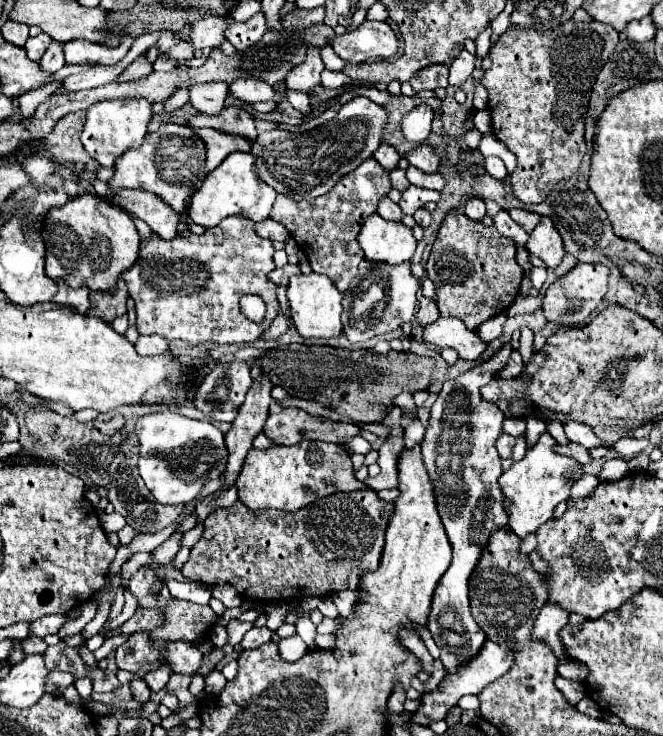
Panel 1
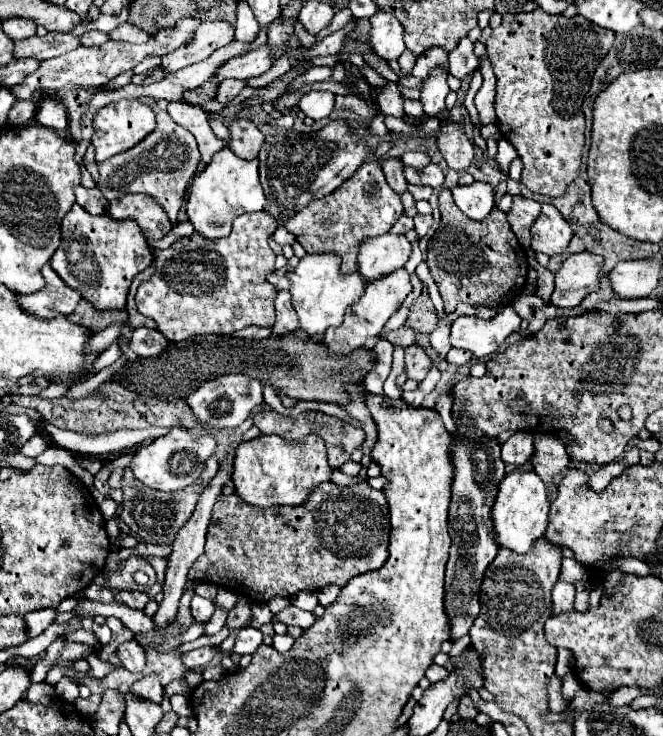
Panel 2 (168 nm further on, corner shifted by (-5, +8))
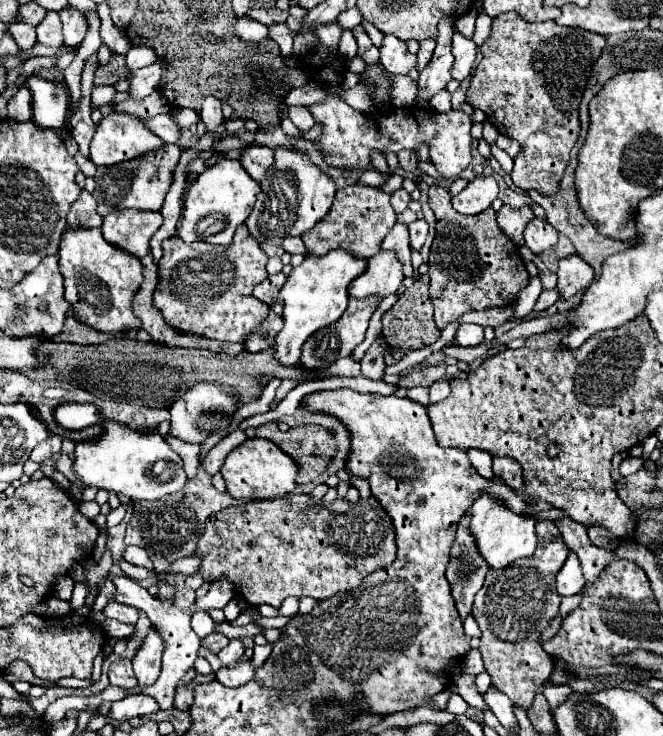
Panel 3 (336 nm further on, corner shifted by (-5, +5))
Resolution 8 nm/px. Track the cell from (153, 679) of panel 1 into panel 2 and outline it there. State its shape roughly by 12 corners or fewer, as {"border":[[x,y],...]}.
{"border":[[157,674],[143,676],[131,686],[131,692],[149,698],[163,700],[163,686]]}

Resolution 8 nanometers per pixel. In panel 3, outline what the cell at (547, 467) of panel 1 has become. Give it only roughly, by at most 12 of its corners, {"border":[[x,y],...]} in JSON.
{"border":[[493,497],[471,507],[469,531],[491,569],[531,557],[535,521]]}

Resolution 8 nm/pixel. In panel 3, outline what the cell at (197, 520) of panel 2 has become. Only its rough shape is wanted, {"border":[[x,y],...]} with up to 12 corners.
{"border":[[149,631],[133,659],[137,687],[157,681],[161,637]]}

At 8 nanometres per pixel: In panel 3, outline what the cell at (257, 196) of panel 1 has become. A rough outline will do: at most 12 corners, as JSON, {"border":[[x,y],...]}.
{"border":[[221,159],[187,189],[177,235],[229,245],[259,193]]}

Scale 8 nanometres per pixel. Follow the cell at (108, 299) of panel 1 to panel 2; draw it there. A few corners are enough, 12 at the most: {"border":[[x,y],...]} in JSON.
{"border":[[81,300],[69,318],[93,332],[125,322],[127,310],[97,310]]}

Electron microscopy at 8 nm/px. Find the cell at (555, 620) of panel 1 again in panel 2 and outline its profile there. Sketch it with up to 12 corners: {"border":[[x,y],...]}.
{"border":[[557,580],[553,588],[553,614],[571,612],[575,584]]}

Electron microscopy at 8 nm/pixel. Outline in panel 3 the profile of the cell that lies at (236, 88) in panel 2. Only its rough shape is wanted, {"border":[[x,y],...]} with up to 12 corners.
{"border":[[205,99],[199,115],[207,133],[217,131],[221,101]]}

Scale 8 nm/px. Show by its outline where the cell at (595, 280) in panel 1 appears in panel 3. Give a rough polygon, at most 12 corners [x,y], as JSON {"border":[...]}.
{"border":[[571,255],[559,261],[559,295],[587,289],[595,279],[591,265]]}

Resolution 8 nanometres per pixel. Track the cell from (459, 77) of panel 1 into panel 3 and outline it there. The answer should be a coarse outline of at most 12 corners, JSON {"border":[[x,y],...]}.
{"border":[[453,35],[453,79],[463,81],[473,71],[475,41]]}

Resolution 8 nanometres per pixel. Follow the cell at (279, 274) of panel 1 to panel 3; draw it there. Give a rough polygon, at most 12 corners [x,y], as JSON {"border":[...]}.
{"border":[[283,273],[269,275],[253,295],[273,307],[287,281]]}

